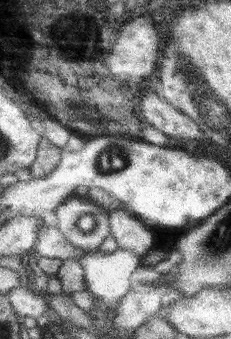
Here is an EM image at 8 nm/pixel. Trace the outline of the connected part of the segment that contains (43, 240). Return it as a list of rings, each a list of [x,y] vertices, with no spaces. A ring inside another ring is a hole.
[[[43,226],[39,228],[36,242],[32,248],[37,258],[60,258],[60,260],[75,260],[85,263],[87,251],[72,246],[66,237],[56,227]]]

